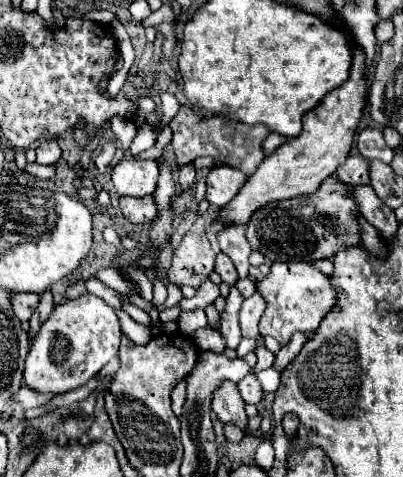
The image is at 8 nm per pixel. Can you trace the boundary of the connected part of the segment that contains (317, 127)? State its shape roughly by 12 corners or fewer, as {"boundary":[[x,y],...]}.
{"boundary":[[366,54],[268,154],[220,224],[312,194],[350,154],[368,96]]}

